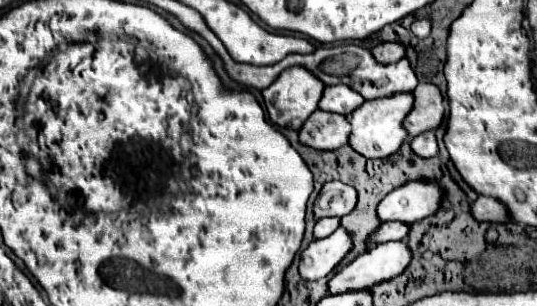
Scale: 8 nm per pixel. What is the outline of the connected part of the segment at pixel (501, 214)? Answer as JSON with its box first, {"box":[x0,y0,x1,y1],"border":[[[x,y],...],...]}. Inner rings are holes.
{"box":[471,197,507,221],"border":[[[477,197],[471,203],[471,215],[475,215],[479,221],[507,221],[507,211],[491,197]]]}

